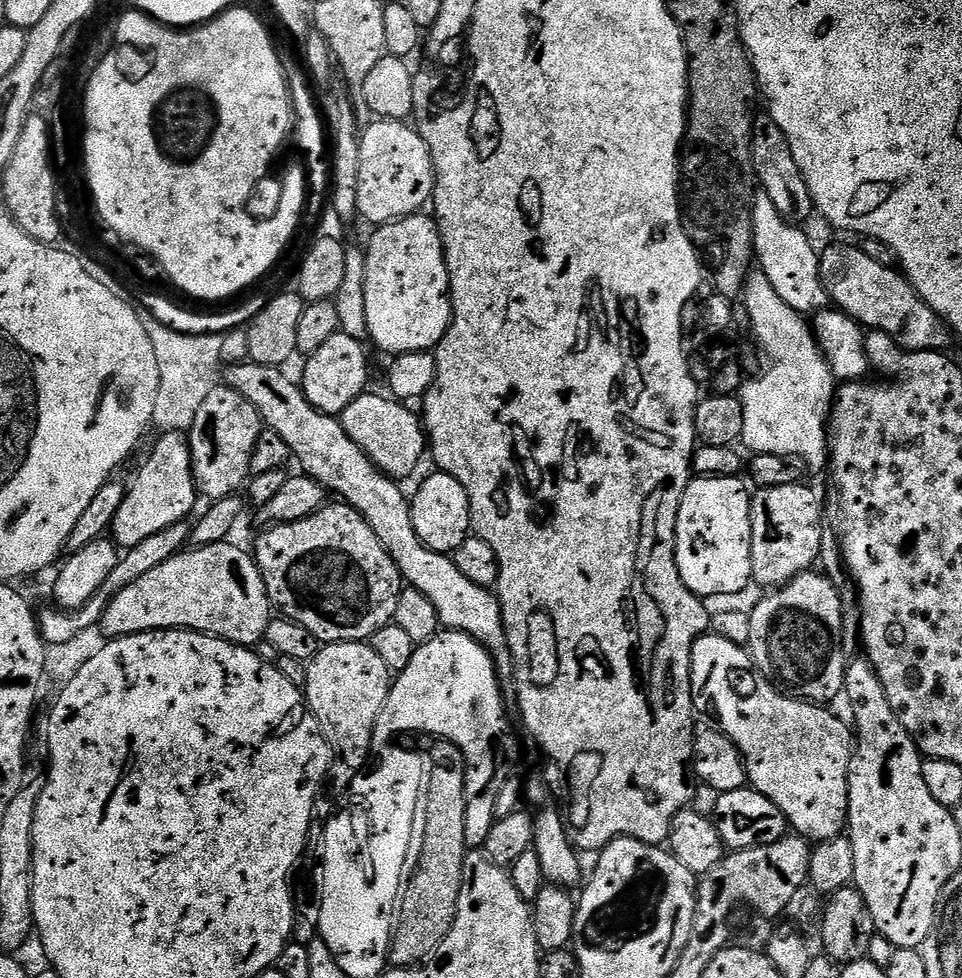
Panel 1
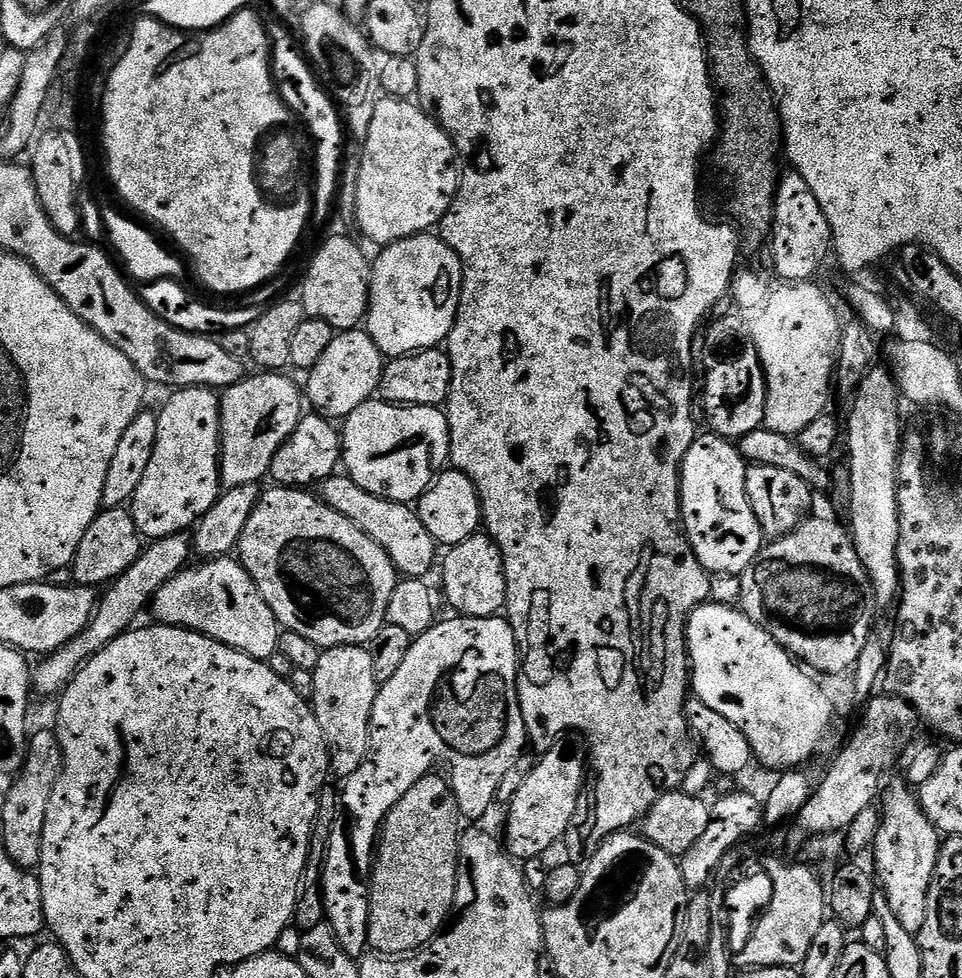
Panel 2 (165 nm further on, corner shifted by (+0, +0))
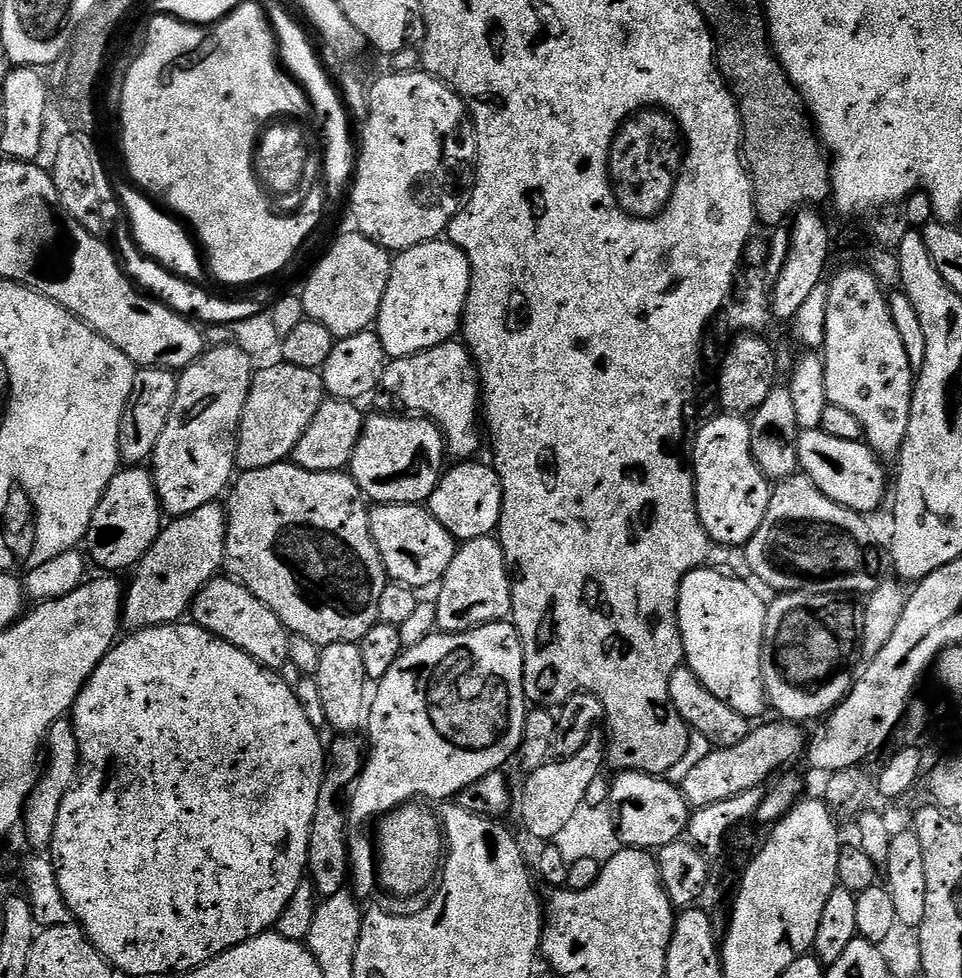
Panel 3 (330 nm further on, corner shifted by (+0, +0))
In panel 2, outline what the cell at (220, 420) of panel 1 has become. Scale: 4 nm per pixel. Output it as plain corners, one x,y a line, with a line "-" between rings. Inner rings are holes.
263,370
245,375
234,386
223,389
220,397
220,482
225,489
247,484
260,484
271,473
274,454
294,434
300,417
305,415
306,400
302,395
302,388
288,377
288,374
265,372

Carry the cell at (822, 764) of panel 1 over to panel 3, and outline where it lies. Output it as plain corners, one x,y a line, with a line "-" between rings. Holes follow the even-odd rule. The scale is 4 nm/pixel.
696,568
680,583
676,607
686,667
698,674
702,686
714,698
722,698
738,714
749,718
762,715
764,708
766,712
762,650
768,604
752,586
724,570

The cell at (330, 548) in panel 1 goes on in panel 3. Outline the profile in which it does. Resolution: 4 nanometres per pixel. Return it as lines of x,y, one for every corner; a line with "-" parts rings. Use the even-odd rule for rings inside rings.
285,462
266,466
262,470
241,471
233,479
230,491
227,493
226,511
228,513
228,529
226,530
226,550
224,551
224,568
231,579
241,583
267,606
276,617
283,622
285,628
294,636
310,638
310,642
318,645
346,644
358,642
367,632
378,623
378,601
382,599
384,585
389,583
388,574
384,570
384,563
376,549
376,543
372,541
372,527
368,521
370,511
369,501
366,499
356,479
347,471
315,472
314,470
302,470
298,465

